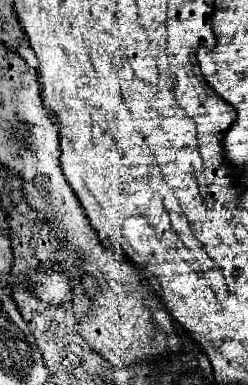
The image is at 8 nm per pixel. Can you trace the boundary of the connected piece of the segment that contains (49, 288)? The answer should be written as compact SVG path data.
M58 272L56 274L32 274L30 282L38 298L42 298L44 302L60 304L72 298L66 274L58 274Z

